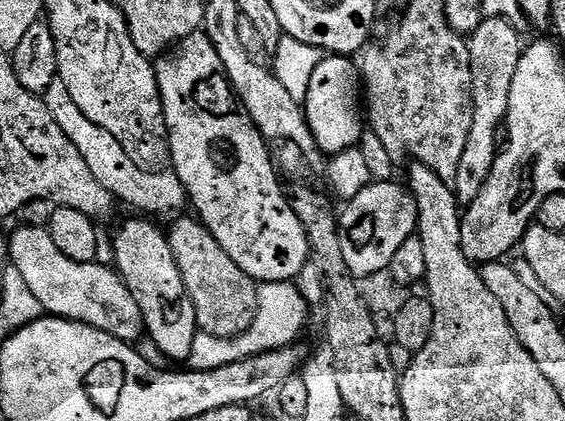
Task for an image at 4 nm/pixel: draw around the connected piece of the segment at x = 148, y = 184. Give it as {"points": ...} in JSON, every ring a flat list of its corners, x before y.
{"points":[[63,101,60,107,52,106,51,112,63,132,69,137,69,141,77,145,81,157,85,157,85,165,89,165,89,173,93,173,93,177,97,177,97,181,101,181,105,189,109,189,109,193,114,195,120,204,128,203,129,206,139,210,136,212,146,213,151,217,167,215,170,211,179,211,183,206,185,208,188,206,187,190,175,174,167,169,143,171,131,160,129,153,121,149,117,137,89,122,81,113,81,109,77,109,77,105]]}

